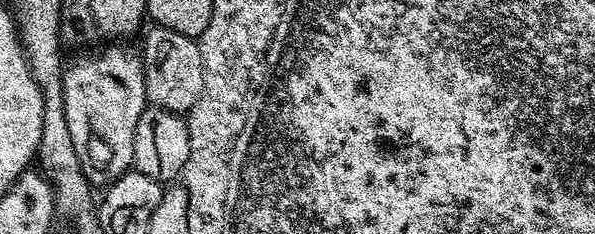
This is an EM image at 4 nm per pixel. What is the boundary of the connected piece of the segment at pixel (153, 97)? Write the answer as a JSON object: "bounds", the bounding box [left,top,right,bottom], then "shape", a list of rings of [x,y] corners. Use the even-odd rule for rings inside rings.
{"bounds":[139,24,203,115],"shape":[[[156,24],[144,31],[145,43],[139,46],[143,72],[145,73],[145,97],[149,106],[158,106],[172,114],[184,115],[197,101],[203,92],[203,60],[200,45],[194,39],[183,36],[179,32],[171,32],[171,28],[163,28]]]}

